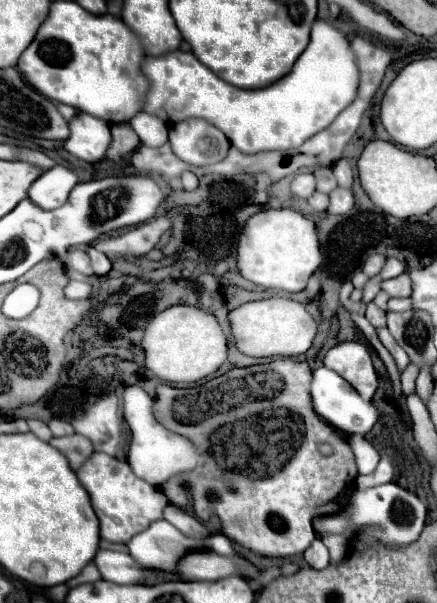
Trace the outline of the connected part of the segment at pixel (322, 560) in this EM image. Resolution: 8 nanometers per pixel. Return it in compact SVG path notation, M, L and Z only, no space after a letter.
M314 540L306 550L304 550L306 563L316 570L322 570L330 564L330 554L328 548L322 544L322 540Z

